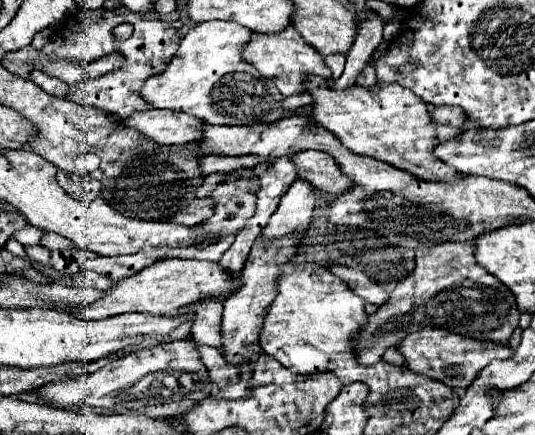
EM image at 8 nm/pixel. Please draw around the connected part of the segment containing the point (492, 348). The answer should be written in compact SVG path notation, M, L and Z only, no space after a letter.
M421 329L417 333L409 333L401 343L399 351L403 353L407 367L413 373L427 375L431 379L437 379L445 383L451 389L467 389L477 373L489 365L493 359L509 359L513 357L513 349L503 343L493 341L477 341L469 337L461 337L457 333L449 333L445 329Z

